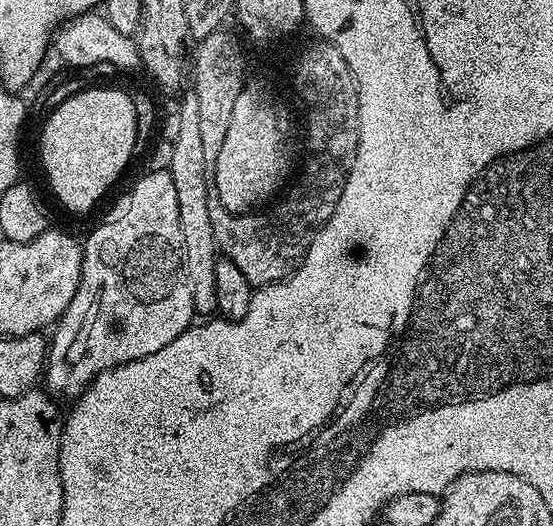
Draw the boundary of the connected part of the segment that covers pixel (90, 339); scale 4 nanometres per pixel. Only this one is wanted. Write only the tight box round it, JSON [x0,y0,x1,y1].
[43,168,194,399]

